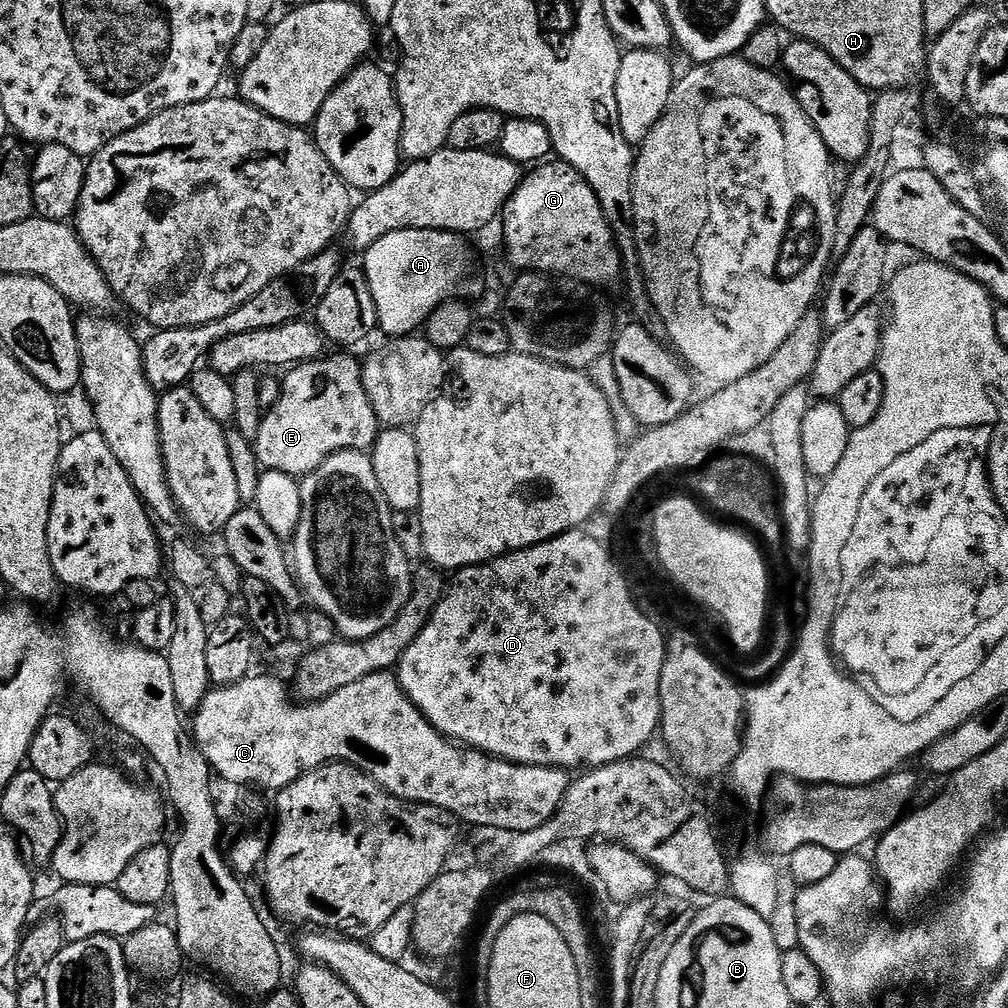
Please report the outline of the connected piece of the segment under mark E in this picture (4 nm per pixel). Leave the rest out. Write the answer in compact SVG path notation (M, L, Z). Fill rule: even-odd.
M325 355L319 360L310 360L306 364L289 367L283 373L280 385L281 394L275 408L263 413L260 429L254 445L257 462L261 469L270 472L285 472L297 478L303 478L315 470L327 456L335 452L368 452L376 443L382 431L374 406L363 388L361 361L352 356Z

